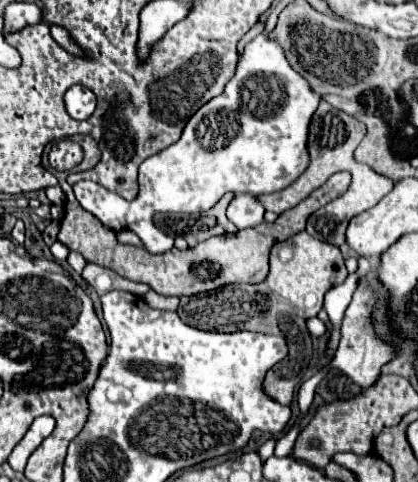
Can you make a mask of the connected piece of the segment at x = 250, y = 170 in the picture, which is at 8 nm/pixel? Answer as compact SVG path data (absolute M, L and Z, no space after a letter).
M263 31L245 47L245 53L241 55L237 65L237 73L227 83L225 91L219 97L205 103L187 121L181 139L141 163L137 199L125 201L93 181L79 181L73 185L77 201L89 213L93 213L105 227L111 227L115 231L129 229L137 233L145 249L155 253L155 245L147 245L147 229L153 229L153 215L157 211L203 213L209 207L213 207L227 191L269 195L291 185L309 167L309 123L321 103L321 95L315 93L309 81L289 65L283 47L267 33L269 31Z

